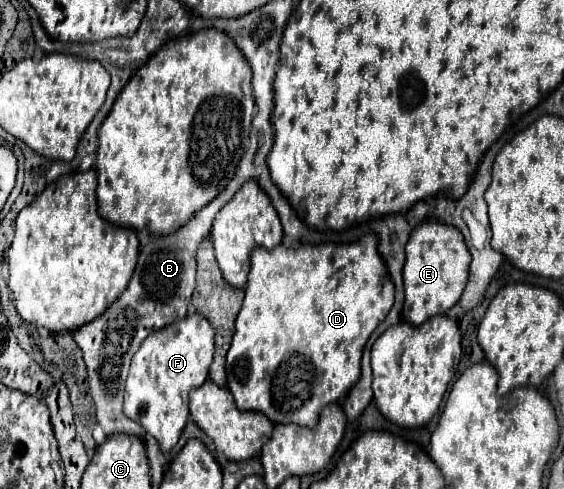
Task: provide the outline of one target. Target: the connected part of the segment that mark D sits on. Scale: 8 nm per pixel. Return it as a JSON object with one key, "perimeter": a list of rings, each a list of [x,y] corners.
{"perimeter":[[[368,234],[368,236],[364,236],[356,242],[340,244],[340,246],[336,246],[336,244],[298,244],[298,246],[278,244],[272,250],[268,250],[264,246],[254,248],[254,252],[250,254],[250,274],[248,274],[248,282],[246,282],[246,296],[244,296],[240,314],[236,318],[234,338],[232,338],[232,346],[228,350],[228,358],[226,358],[226,374],[228,374],[228,384],[226,386],[232,392],[240,410],[262,412],[274,424],[282,422],[282,424],[298,424],[298,426],[312,428],[318,422],[318,416],[320,416],[322,408],[336,402],[344,394],[348,394],[348,390],[360,380],[360,358],[362,358],[364,344],[374,334],[378,324],[388,316],[388,312],[394,304],[394,284],[388,276],[384,260],[378,252],[378,244],[380,244],[378,236]]]}

